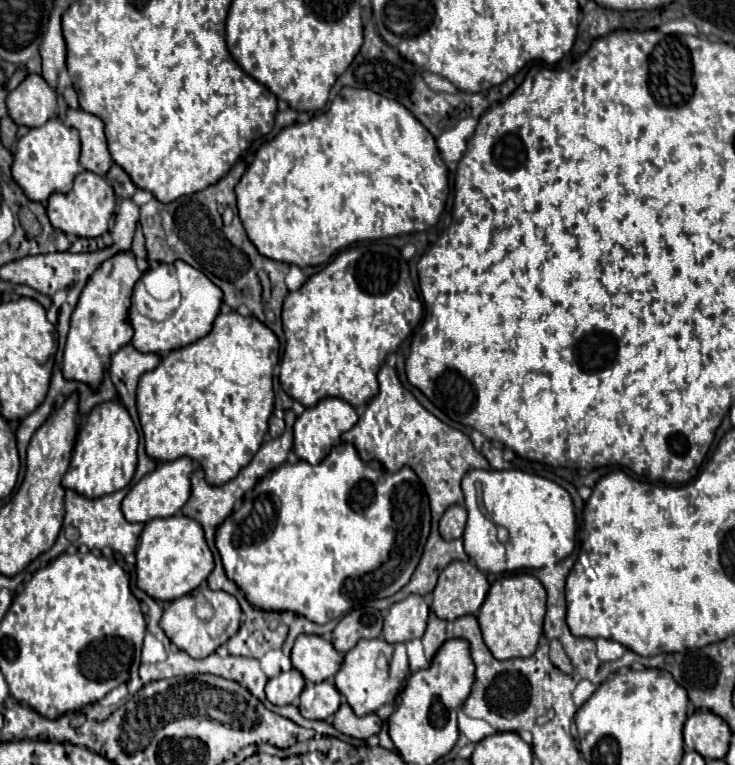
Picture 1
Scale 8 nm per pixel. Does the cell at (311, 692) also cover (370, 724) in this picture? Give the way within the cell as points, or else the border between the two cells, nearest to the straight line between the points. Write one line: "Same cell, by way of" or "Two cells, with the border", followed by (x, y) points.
Two cells, with the border (331, 719), (333, 715), (338, 711), (338, 708), (340, 707), (342, 700)

